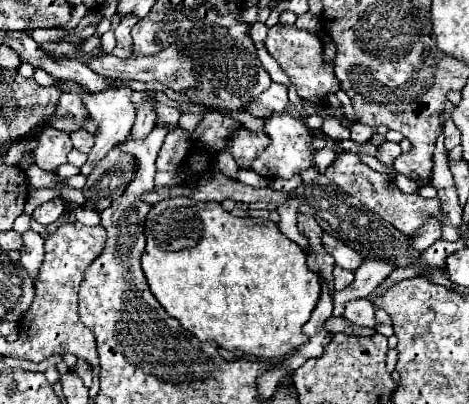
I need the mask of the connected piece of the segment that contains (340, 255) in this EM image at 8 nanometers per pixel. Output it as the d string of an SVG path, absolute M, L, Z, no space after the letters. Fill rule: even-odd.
M329 234L323 236L323 246L325 246L325 250L335 258L335 264L341 266L341 268L345 268L345 270L355 272L355 270L363 264L363 258L361 258L355 250L351 250L349 246L345 246L343 242L335 240L335 238L329 236Z

